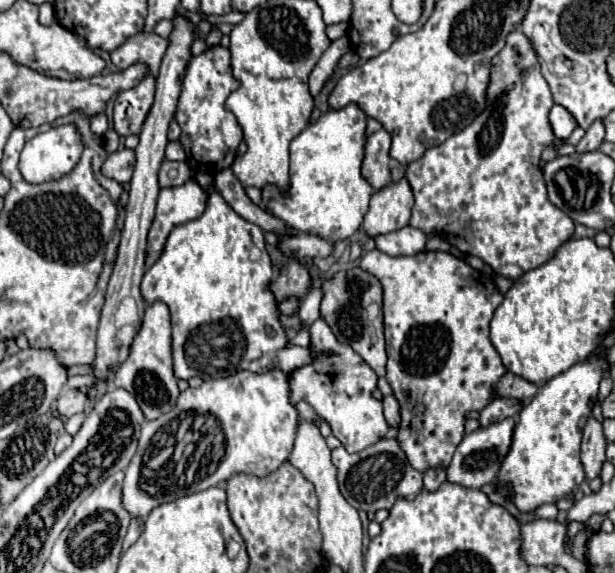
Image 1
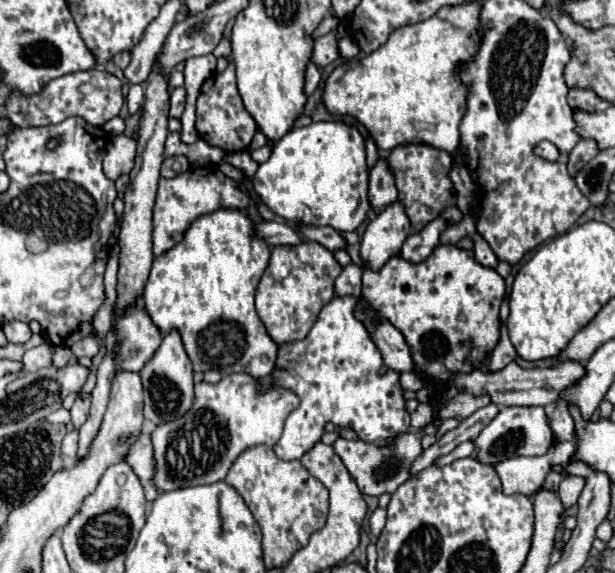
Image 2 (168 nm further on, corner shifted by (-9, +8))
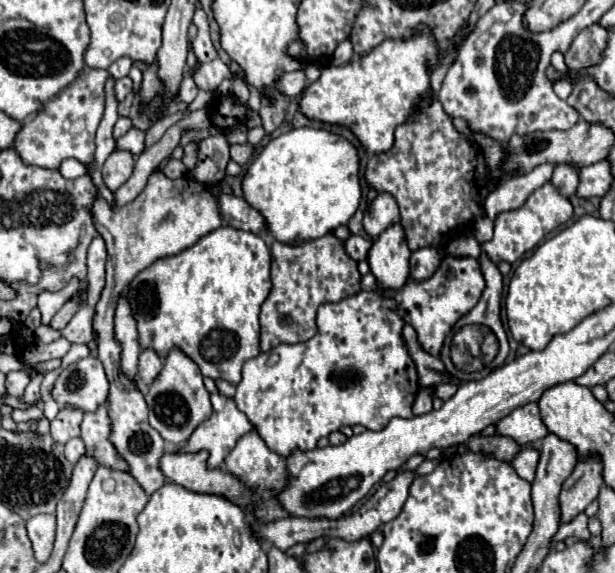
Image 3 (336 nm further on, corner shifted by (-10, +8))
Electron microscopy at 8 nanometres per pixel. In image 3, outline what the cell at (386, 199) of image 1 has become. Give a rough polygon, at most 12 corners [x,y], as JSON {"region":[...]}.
{"region":[[400,224],[374,240],[368,264],[382,288],[408,282],[410,254]]}

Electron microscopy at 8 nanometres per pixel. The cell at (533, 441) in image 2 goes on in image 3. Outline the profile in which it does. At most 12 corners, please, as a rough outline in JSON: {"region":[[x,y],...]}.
{"region":[[536,402],[512,410],[498,434],[520,446],[540,442],[548,428]]}

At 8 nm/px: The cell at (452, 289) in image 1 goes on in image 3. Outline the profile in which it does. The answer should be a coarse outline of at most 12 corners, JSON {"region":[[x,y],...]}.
{"region":[[446,256],[430,280],[378,288],[440,354],[482,296],[478,260]]}

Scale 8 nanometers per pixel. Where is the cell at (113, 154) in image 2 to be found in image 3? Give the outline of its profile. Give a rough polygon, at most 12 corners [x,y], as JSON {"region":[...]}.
{"region":[[114,150],[102,168],[116,192],[132,174],[134,156]]}

